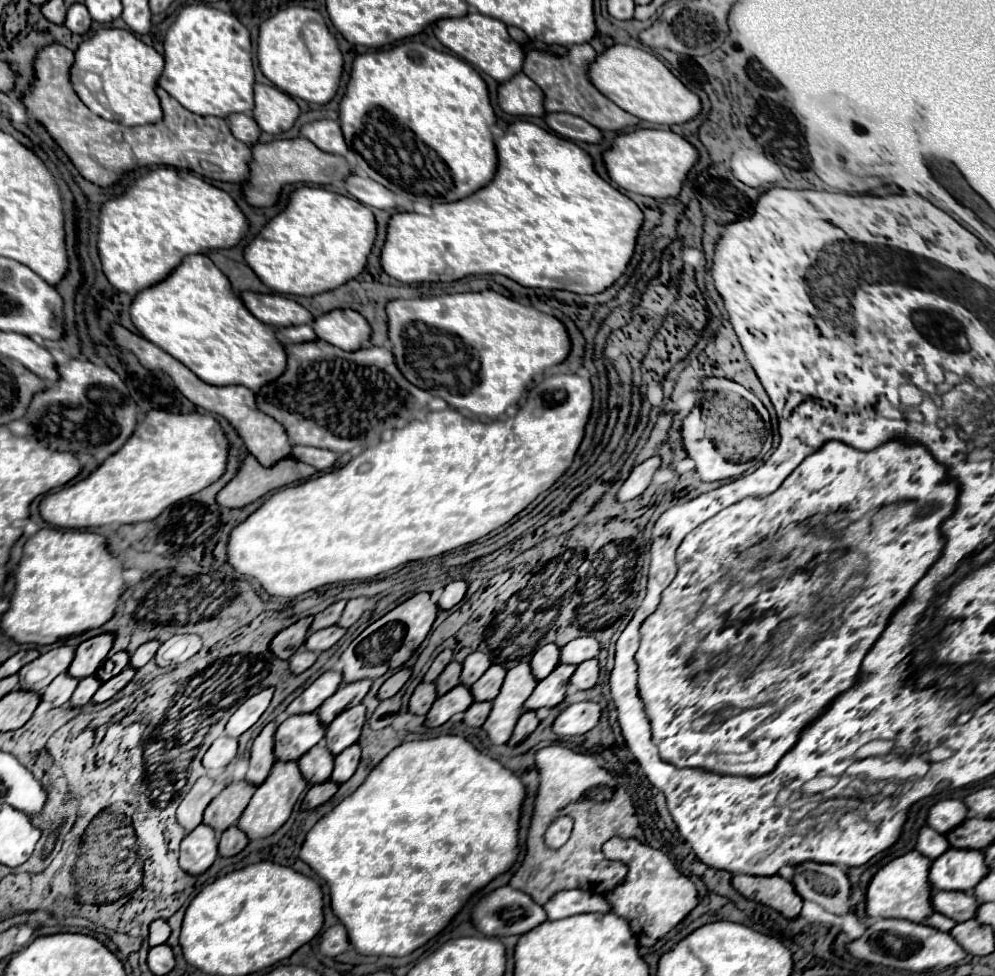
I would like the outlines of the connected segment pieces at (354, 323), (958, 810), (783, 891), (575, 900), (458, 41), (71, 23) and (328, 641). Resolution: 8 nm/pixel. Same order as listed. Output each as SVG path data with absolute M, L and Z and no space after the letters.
M334 309L318 319L314 319L314 331L320 339L344 351L362 349L370 341L370 323L352 309Z
M946 799L936 803L928 813L928 825L938 833L948 833L968 819L966 805L960 799Z
M734 875L730 883L744 897L764 903L764 905L780 911L788 919L796 917L802 909L802 899L796 893L794 885L780 875L776 875L776 877Z
M580 889L560 891L544 905L548 919L558 921L564 917L580 915L580 913L610 913L612 907L604 895L586 893Z
M468 13L468 15L458 17L458 19L436 21L432 27L434 27L436 37L450 51L454 51L458 57L462 57L464 61L468 61L476 69L492 75L498 81L508 81L514 73L522 71L522 65L524 65L524 59L526 59L524 45L516 43L508 35L506 25L498 19L494 19L494 17L486 17L482 13Z
M78 3L78 5L72 5L68 9L68 13L66 13L66 27L72 33L78 33L78 35L88 33L88 29L92 27L92 17L90 17L86 5Z
M332 625L328 629L322 629L322 631L316 631L312 633L308 639L306 639L306 649L308 651L316 651L316 653L322 653L326 649L330 649L334 643L340 641L340 637L346 633L346 629L338 627L338 625Z

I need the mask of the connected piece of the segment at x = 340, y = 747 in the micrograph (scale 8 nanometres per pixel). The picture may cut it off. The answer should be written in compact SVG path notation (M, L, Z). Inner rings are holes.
M356 705L356 707L342 711L334 719L334 723L330 723L326 727L324 745L326 745L326 749L330 749L332 755L342 753L344 749L348 749L350 745L354 745L358 741L362 725L364 725L364 715L366 715L366 707Z

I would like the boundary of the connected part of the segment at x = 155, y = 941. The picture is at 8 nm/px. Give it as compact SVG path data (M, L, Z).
M158 919L150 925L150 947L156 947L156 945L162 945L166 943L170 937L170 927L164 919Z

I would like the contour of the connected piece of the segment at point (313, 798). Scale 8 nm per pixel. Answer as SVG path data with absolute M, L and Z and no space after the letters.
M324 781L324 783L320 783L320 785L312 785L312 787L308 789L304 801L302 801L302 807L304 807L304 809L314 809L314 807L326 803L336 791L338 791L338 785L332 783L332 781Z

